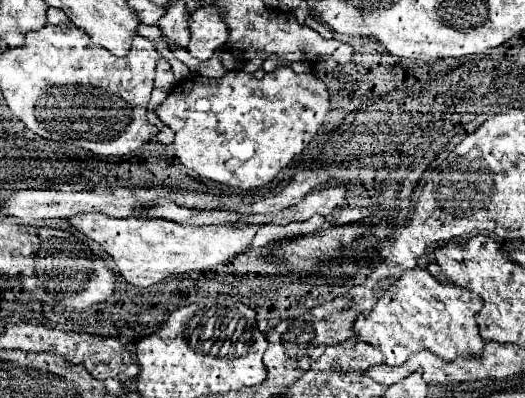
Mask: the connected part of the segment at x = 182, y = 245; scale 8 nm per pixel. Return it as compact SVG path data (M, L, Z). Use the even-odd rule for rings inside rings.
M101 213L73 215L67 219L67 223L71 229L83 233L85 237L101 245L101 249L117 263L119 275L135 287L151 287L169 275L207 271L219 263L233 261L249 247L249 243L257 233L257 225L191 227L191 225L179 225L167 219L145 219L145 217L113 219Z

